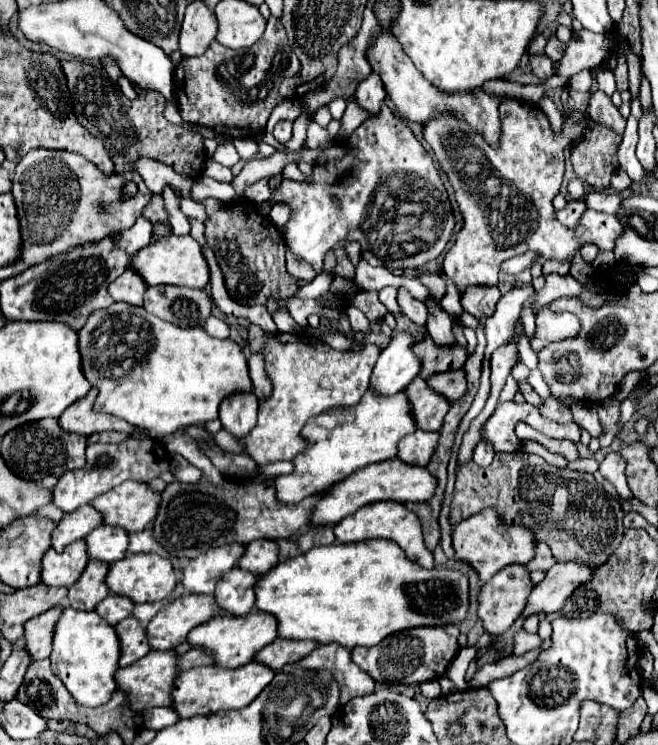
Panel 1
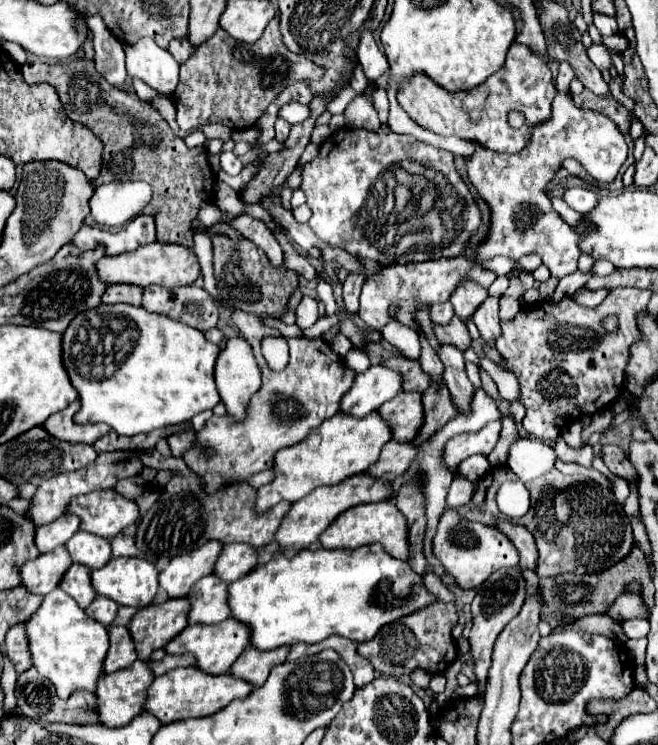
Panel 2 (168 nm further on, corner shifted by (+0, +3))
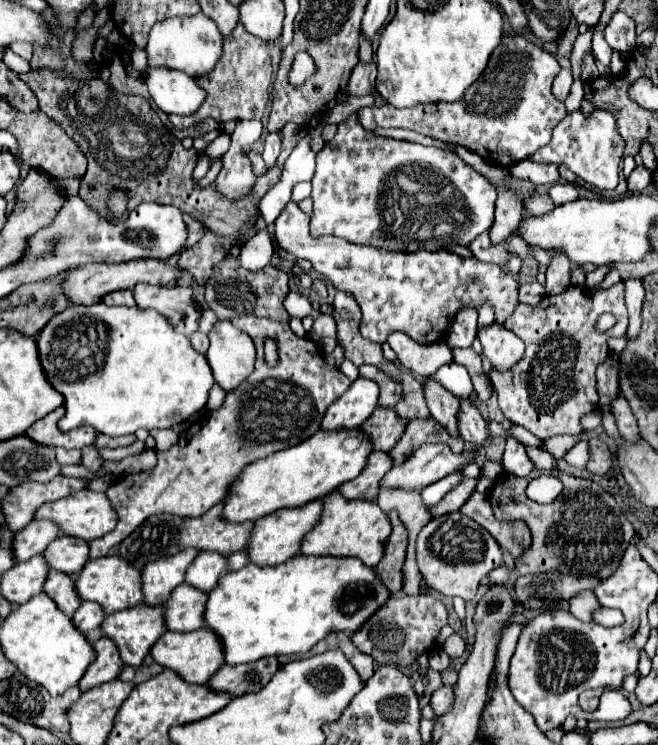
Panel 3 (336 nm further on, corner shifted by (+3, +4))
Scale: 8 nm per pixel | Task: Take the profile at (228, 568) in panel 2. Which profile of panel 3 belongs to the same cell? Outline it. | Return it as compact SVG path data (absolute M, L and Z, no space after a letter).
M199 552L191 562L191 566L187 568L185 582L201 592L211 592L221 574L225 574L225 568L227 568L227 556L215 552Z

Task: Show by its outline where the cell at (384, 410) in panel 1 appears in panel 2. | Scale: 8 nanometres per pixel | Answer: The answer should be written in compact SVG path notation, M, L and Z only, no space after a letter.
M376 411L366 417L350 417L348 413L336 413L334 417L326 419L316 429L316 433L320 435L316 447L312 447L306 437L298 445L286 447L274 457L276 477L272 483L258 489L258 505L256 505L258 513L264 513L266 509L278 505L280 501L296 503L310 491L314 491L318 485L334 485L346 477L364 473L370 465L378 461L380 449L392 439L390 425L386 425L386 421L382 421L380 413Z

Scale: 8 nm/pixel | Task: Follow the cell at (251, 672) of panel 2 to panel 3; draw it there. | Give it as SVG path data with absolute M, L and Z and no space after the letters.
M275 656L257 660L255 664L239 664L239 666L225 664L209 678L207 686L215 692L227 692L233 698L237 698L263 688L277 670L279 662Z

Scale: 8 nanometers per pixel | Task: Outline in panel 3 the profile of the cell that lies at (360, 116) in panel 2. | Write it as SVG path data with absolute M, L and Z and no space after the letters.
M503 34L485 72L469 86L461 100L407 110L397 110L389 104L361 108L359 122L369 132L375 128L409 128L443 142L459 144L477 152L489 164L509 168L547 146L553 128L565 118L565 104L551 94L551 84L559 70L561 66L555 56L537 42L527 40L523 34Z

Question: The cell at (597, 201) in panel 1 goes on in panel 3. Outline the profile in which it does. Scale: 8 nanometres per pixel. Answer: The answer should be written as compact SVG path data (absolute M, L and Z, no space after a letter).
M559 182L559 184L553 184L553 186L549 188L549 198L553 200L555 206L565 204L565 202L571 202L571 200L575 200L577 196L579 196L577 188L575 188L573 184L567 184L567 182Z

